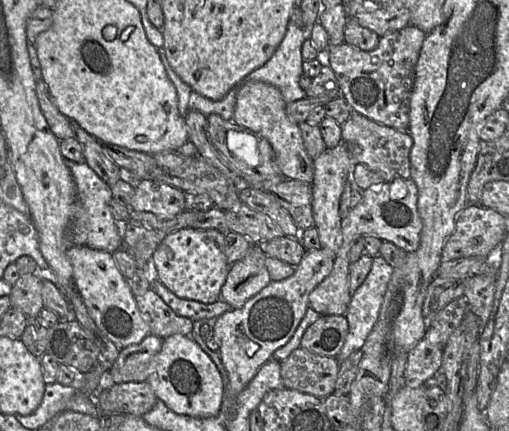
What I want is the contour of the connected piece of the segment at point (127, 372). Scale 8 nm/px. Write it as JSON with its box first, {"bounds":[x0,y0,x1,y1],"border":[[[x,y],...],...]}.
{"bounds":[110,334,162,384],"border":[[[150,334],[139,344],[121,349],[110,369],[112,380],[116,384],[147,381],[151,359],[161,349],[162,342],[161,337]]]}

